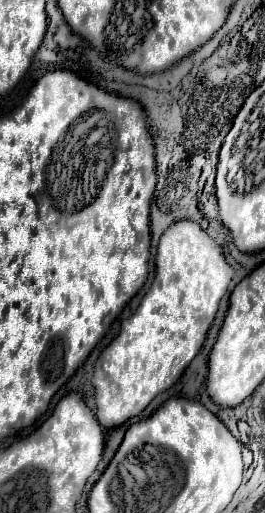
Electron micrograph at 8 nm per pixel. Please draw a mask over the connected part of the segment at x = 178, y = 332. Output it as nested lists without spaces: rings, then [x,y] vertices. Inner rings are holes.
[[[176,221],[162,233],[156,255],[156,277],[150,291],[144,295],[136,313],[122,323],[120,335],[100,353],[94,365],[94,375],[92,375],[92,385],[96,389],[94,403],[96,403],[96,417],[102,427],[106,429],[120,427],[124,421],[142,413],[156,395],[164,393],[180,379],[184,369],[190,365],[190,361],[196,357],[202,343],[206,341],[206,333],[212,327],[218,303],[228,291],[232,275],[234,269],[226,263],[222,249],[214,243],[214,239],[206,231],[202,231],[198,223]]]

